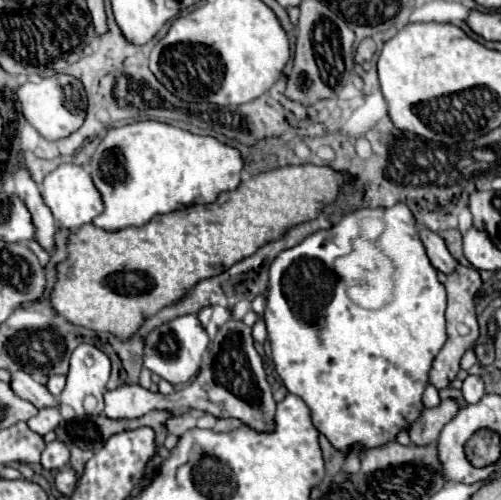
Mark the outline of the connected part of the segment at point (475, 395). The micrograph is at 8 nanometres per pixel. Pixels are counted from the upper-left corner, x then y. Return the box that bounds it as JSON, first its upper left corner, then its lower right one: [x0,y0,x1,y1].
[463,376,485,404]

